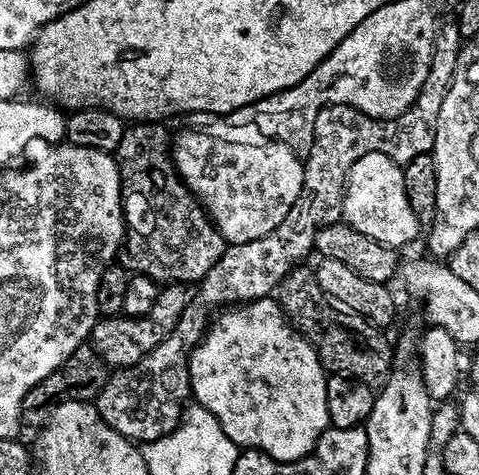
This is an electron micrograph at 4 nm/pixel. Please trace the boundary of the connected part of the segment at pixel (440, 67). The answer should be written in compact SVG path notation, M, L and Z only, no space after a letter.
M442 28L434 38L432 65L415 103L403 115L392 118L369 117L347 104L328 105L315 117L313 146L304 158L305 178L293 212L263 239L251 243L229 245L219 263L207 271L195 289L195 299L183 311L179 323L137 365L129 365L108 374L103 391L95 399L97 412L119 435L134 443L154 441L167 435L181 422L183 406L190 400L189 355L207 332L210 320L205 305L233 307L238 303L257 301L268 297L293 268L300 266L308 253L314 252L313 240L323 227L342 220L341 204L345 198L345 178L351 167L363 155L385 154L400 165L415 159L416 155L432 152L436 138L436 123L443 97L456 71L456 59L463 38L456 28Z

